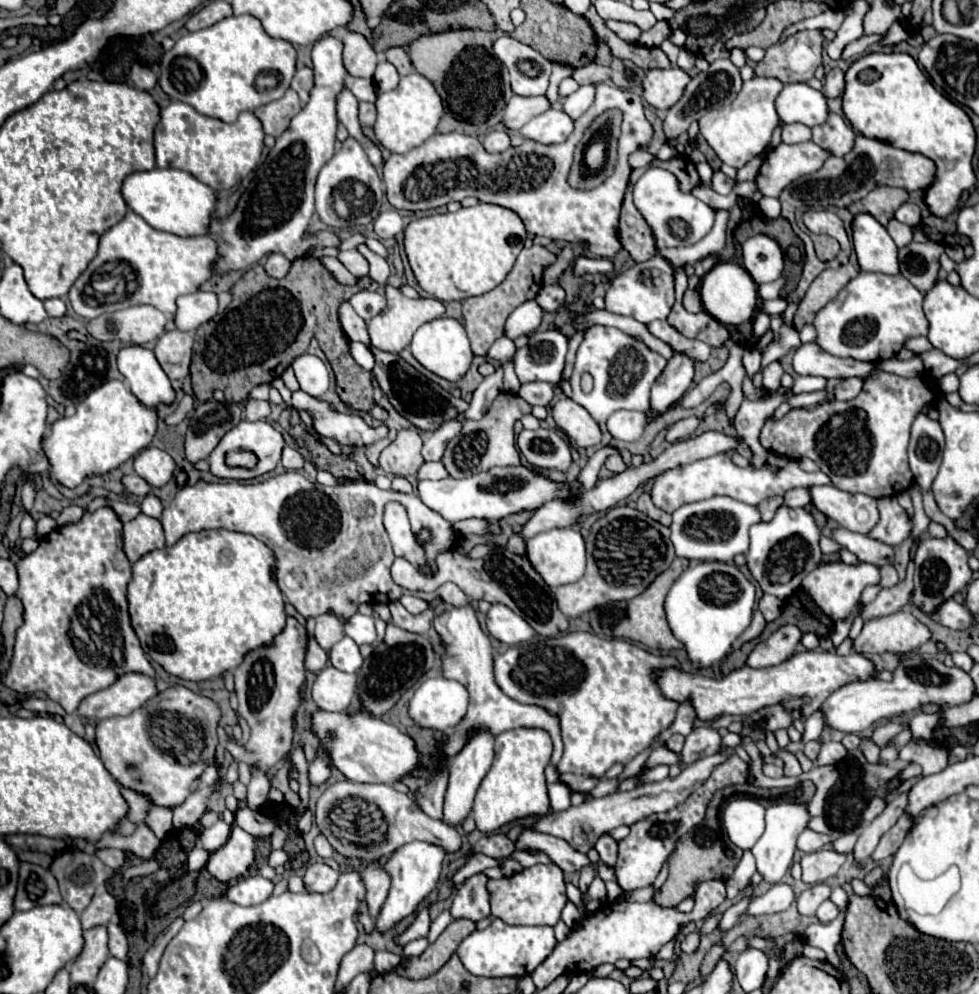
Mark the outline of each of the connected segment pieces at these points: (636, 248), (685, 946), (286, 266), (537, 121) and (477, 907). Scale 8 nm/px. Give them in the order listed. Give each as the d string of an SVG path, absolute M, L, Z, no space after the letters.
M628 184L620 214L620 242L634 262L645 262L656 254L654 238L633 202L633 185Z
M698 932L686 934L684 940L682 940L682 944L680 944L682 952L686 952L686 954L694 954L698 950L698 946L700 946L700 934Z
M270 254L266 258L264 268L266 268L266 274L270 274L272 278L284 278L290 270L290 264L292 262L284 254Z
M546 110L544 114L532 118L520 128L524 138L536 140L540 144L558 144L564 142L574 130L574 120L564 110Z
M474 874L468 878L452 898L452 918L470 918L474 922L490 916L490 892L486 890L486 874Z

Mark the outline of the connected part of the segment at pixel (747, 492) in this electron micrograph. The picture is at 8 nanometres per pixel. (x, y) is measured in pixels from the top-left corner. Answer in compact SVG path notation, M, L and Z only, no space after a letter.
M714 454L710 458L704 458L704 460L698 460L698 462L692 462L692 464L678 466L674 470L662 472L654 480L650 496L652 496L652 502L660 510L672 514L674 510L678 510L684 504L706 500L706 498L712 498L712 496L730 496L734 500L740 500L740 502L756 506L764 498L776 496L776 494L786 494L788 490L792 490L796 486L826 486L826 484L828 486L832 484L826 474L822 474L822 472L808 474L808 472L800 470L800 466L794 460L788 462L780 472L774 474L768 466L764 466L760 470L756 470L752 466L738 468L738 466L732 464L728 454Z

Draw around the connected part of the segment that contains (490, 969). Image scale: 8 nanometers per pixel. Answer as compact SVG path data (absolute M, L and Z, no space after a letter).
M494 918L488 928L474 930L472 934L468 934L460 942L456 954L466 966L466 970L470 970L470 974L474 976L522 978L522 976L530 976L550 956L554 946L556 946L556 938L550 926L510 926L500 918Z

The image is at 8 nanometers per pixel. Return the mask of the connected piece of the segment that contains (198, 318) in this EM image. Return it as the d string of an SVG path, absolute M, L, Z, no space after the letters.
M198 290L194 294L178 298L178 312L174 316L176 328L192 332L206 324L218 312L218 296L214 292Z

